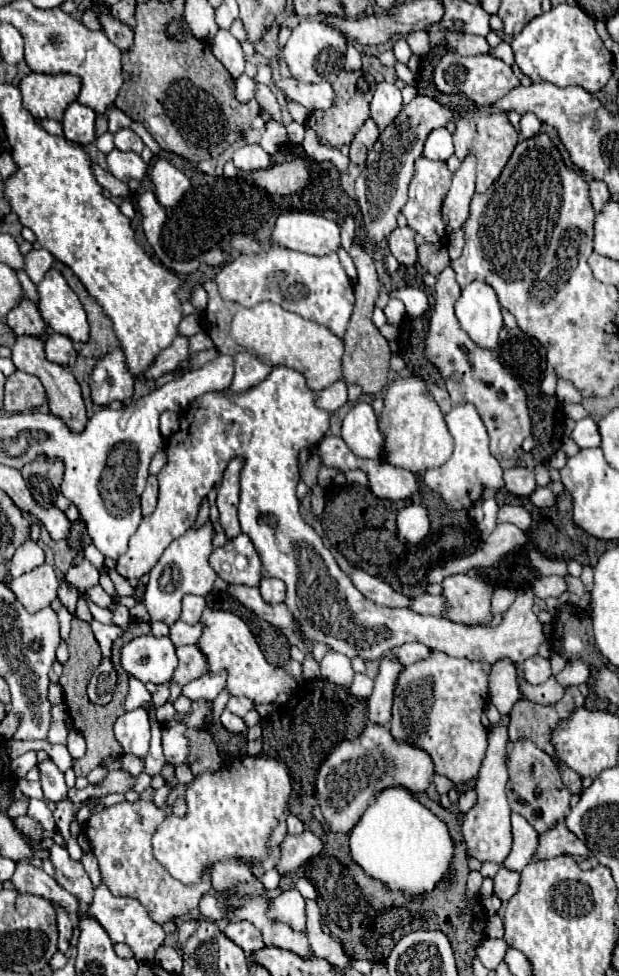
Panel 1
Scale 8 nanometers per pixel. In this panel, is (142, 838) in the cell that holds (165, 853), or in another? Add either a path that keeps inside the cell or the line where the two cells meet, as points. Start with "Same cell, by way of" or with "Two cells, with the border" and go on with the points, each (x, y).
Two cells, with the border (167, 816), (166, 821), (158, 828), (158, 831), (152, 838), (156, 860), (170, 873), (172, 878), (189, 885), (200, 883), (203, 867), (210, 866)

